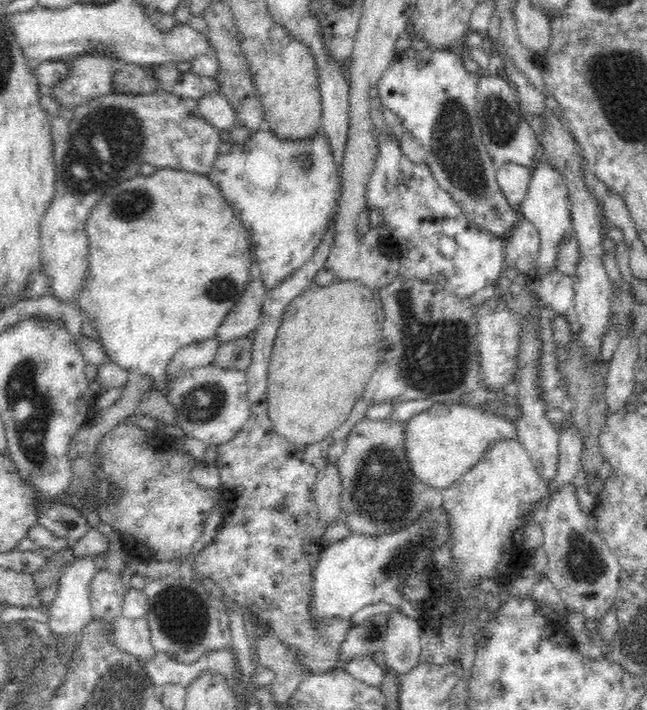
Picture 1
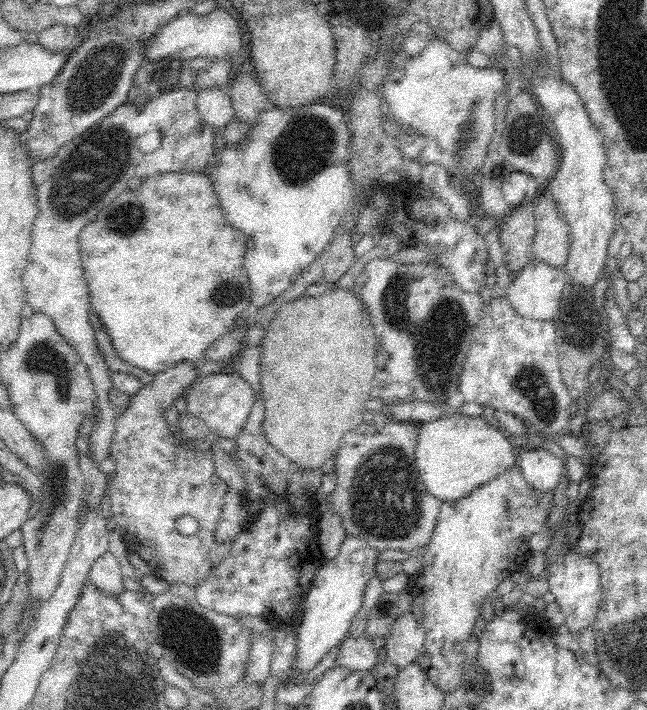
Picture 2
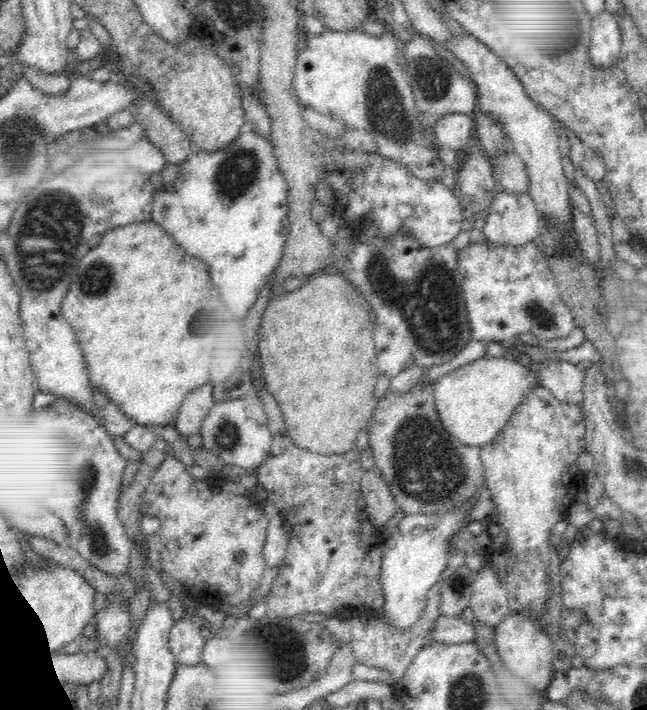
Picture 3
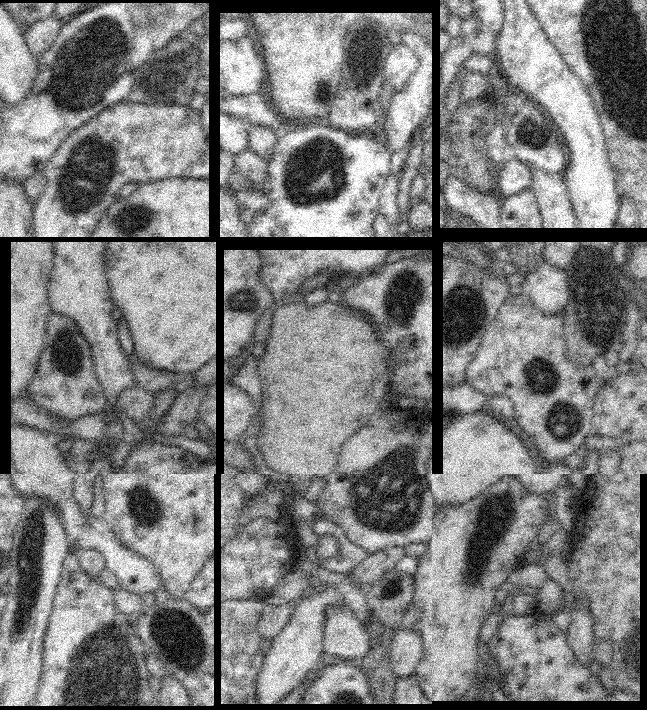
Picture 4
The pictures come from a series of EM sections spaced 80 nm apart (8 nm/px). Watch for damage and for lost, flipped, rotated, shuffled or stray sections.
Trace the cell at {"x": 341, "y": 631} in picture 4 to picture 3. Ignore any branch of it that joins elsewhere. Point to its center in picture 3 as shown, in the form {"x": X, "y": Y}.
{"x": 450, "y": 630}

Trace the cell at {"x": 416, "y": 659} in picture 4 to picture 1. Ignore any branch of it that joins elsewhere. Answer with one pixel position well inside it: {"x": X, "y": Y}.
{"x": 402, "y": 650}

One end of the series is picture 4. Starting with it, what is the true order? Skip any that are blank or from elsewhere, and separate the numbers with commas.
4, 2, 3, 1

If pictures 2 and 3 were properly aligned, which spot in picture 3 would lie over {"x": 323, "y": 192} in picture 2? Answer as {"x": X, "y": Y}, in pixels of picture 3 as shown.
{"x": 271, "y": 200}

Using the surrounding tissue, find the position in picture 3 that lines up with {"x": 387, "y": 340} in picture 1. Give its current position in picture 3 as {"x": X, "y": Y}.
{"x": 377, "y": 318}

